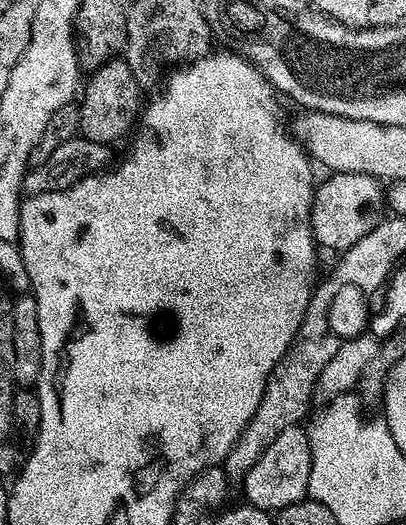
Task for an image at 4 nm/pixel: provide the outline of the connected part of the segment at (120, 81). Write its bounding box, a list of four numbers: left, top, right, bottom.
[78,58,142,145]

